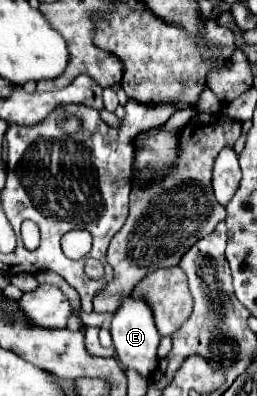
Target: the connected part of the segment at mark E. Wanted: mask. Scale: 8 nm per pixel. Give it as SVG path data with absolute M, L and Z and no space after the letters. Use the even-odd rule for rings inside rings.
M128 293L122 297L120 307L116 309L110 325L110 333L114 339L114 349L118 353L118 359L124 369L136 369L140 375L150 377L158 365L156 349L160 343L160 333L154 325L154 313L144 297L138 297L134 293Z

